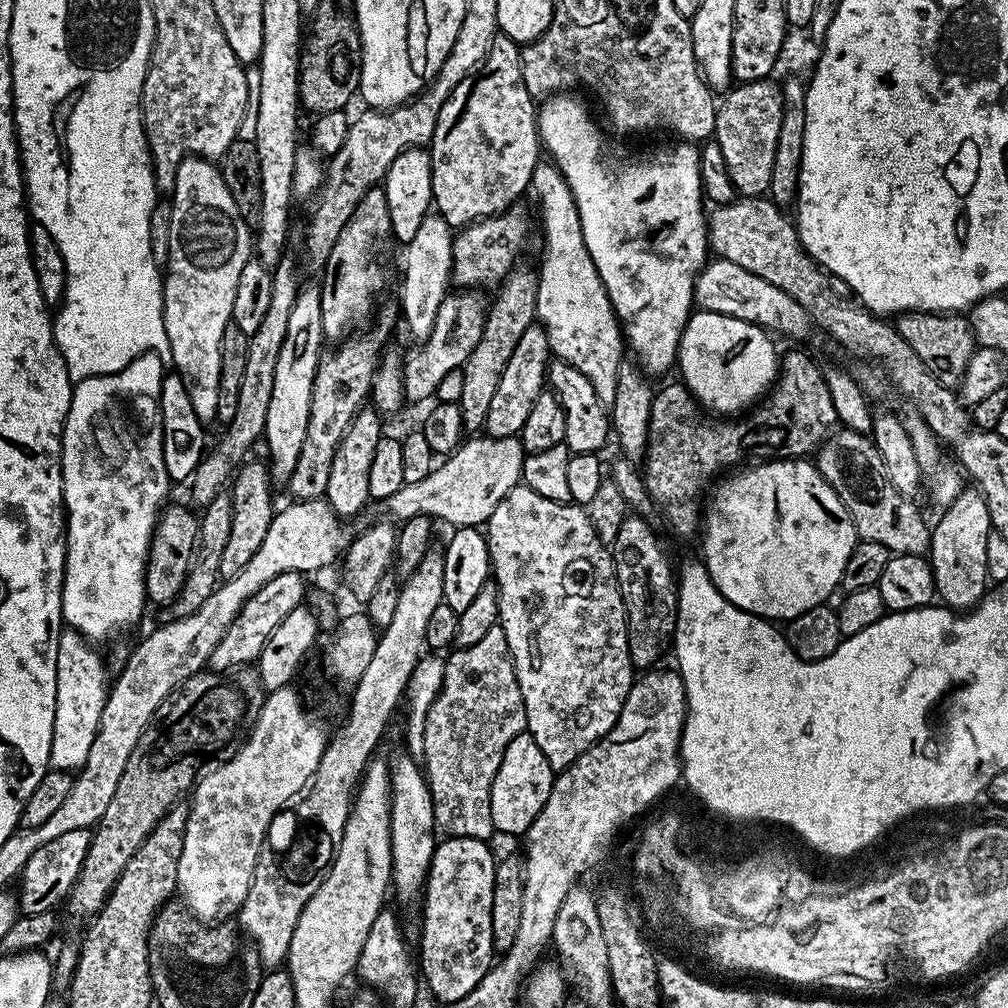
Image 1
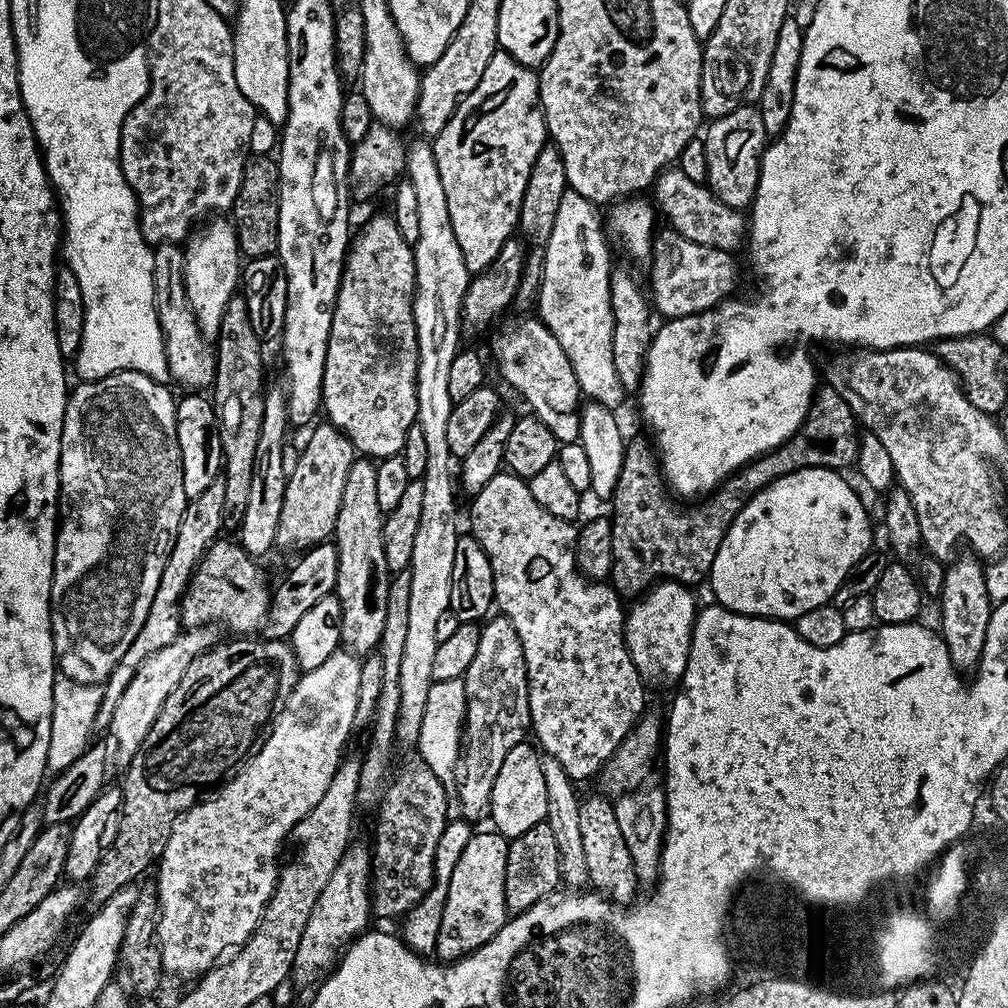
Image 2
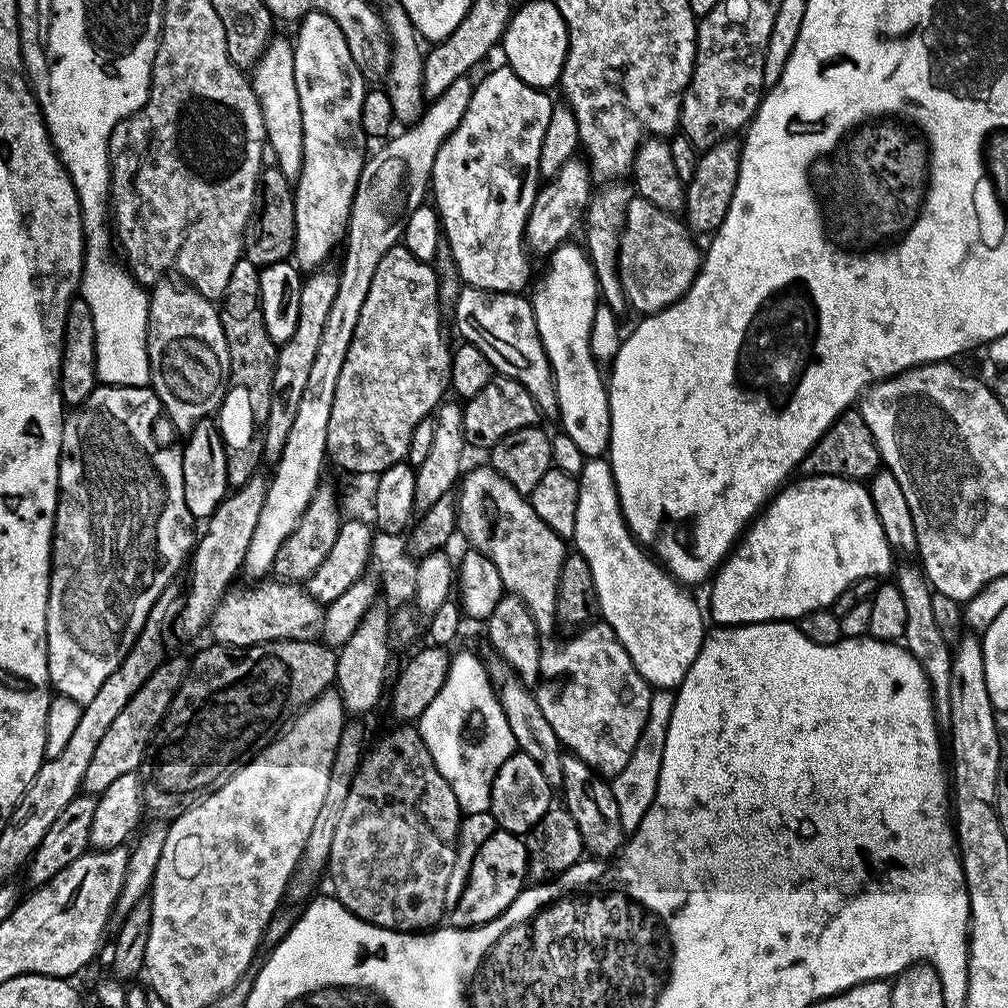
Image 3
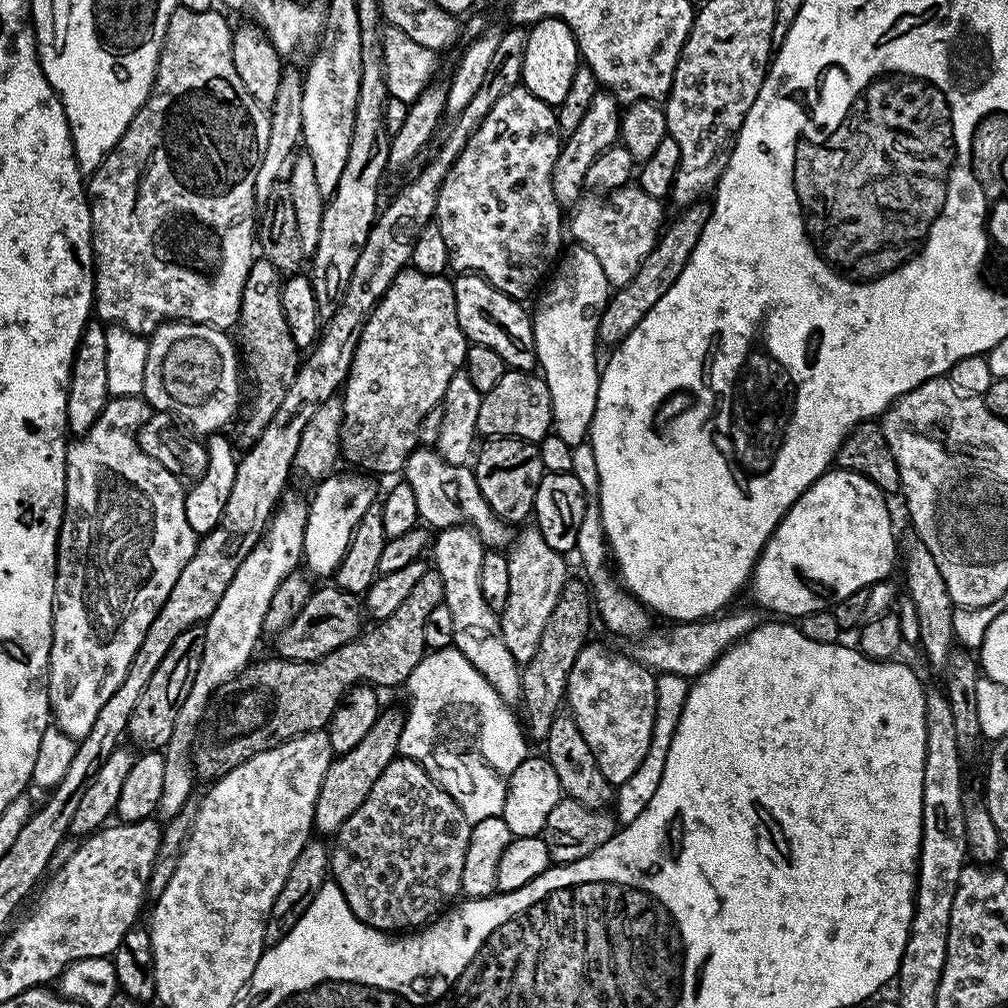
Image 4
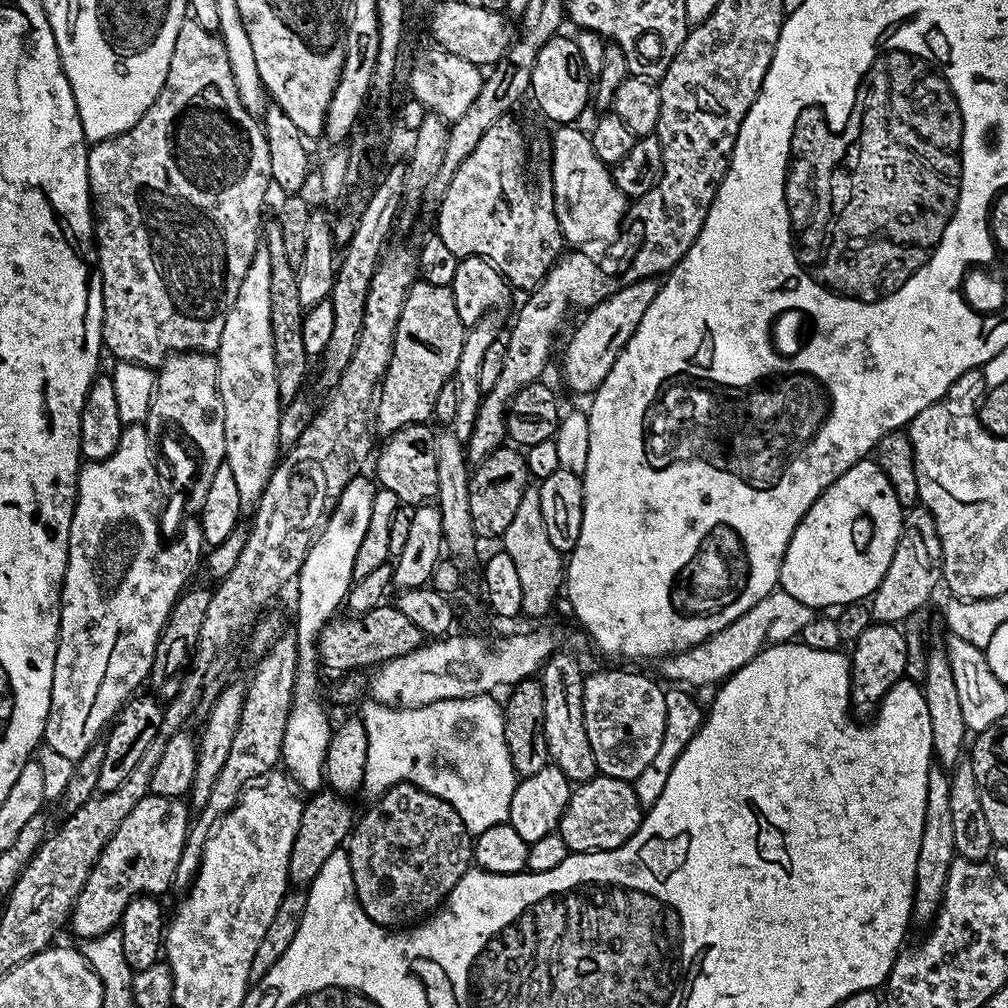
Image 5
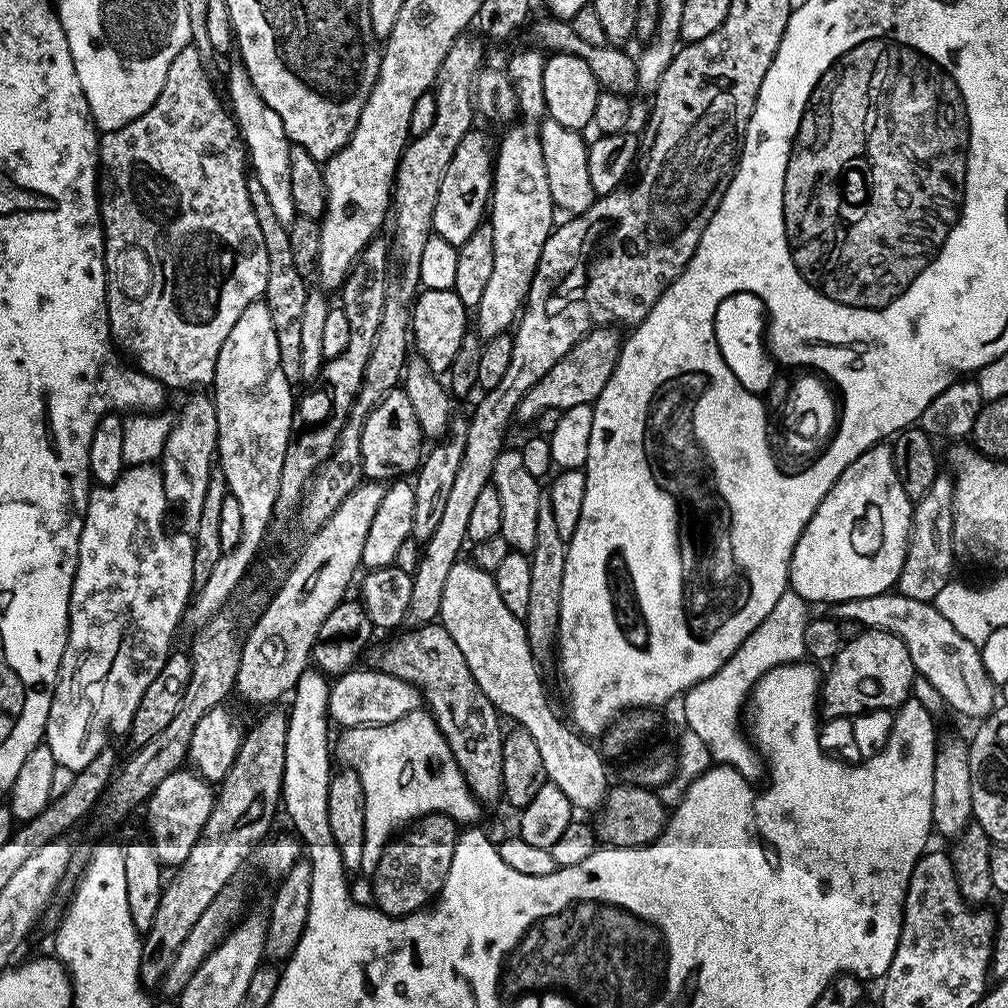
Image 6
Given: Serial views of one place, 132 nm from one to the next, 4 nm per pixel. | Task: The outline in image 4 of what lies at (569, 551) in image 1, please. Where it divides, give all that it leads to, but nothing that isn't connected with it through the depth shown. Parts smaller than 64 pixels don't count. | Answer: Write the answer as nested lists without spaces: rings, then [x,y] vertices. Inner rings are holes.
[[[420,446],[410,454],[402,469],[403,479],[414,490],[418,514],[429,529],[453,528],[463,524],[475,530],[485,549],[504,550],[513,543],[513,525],[506,523],[482,498],[476,473],[466,464],[447,464],[431,447]],[[595,642],[585,644],[570,670],[566,693],[567,711],[574,718],[578,730],[582,730],[582,738],[586,738],[586,746],[590,746],[590,754],[594,754],[602,774],[606,774],[613,786],[626,782],[641,766],[650,749],[655,720],[656,676],[651,668],[644,667],[631,656],[620,652],[611,652]]]

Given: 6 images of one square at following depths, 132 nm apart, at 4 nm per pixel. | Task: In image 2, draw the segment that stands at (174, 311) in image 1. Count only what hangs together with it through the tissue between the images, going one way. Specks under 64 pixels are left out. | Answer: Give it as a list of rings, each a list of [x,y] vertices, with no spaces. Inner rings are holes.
[[[209,219],[189,235],[183,249],[184,289],[188,305],[192,307],[202,334],[212,342],[220,332],[222,314],[230,298],[237,295],[242,280],[242,253],[236,240],[236,229],[227,219]]]

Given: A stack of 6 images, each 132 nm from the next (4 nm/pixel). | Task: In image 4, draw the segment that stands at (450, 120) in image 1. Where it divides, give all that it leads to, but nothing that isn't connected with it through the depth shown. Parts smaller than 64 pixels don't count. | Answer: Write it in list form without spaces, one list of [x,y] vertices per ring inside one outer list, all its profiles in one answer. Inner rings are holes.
[[[517,86],[506,90],[506,94],[502,94],[502,98],[498,98],[498,102],[494,102],[490,114],[486,114],[486,118],[478,126],[478,130],[474,130],[474,134],[458,154],[458,158],[452,169],[446,174],[438,194],[438,206],[436,207],[434,222],[442,230],[442,239],[446,241],[448,263],[451,271],[454,270],[453,273],[456,274],[483,276],[495,288],[521,302],[527,301],[527,296],[536,287],[539,289],[545,283],[546,277],[553,271],[554,265],[562,252],[562,247],[560,248],[560,212],[562,212],[562,206],[556,201],[554,186],[552,185],[554,162],[558,158],[562,143],[560,129],[556,127],[556,113],[557,109],[553,105],[542,102],[529,88]]]

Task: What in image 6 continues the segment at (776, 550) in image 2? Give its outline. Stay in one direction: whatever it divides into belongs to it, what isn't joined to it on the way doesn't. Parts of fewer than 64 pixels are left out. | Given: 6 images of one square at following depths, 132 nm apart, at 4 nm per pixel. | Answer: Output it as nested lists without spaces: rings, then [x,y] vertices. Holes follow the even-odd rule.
[[[881,442],[866,451],[830,486],[826,498],[802,530],[792,551],[788,567],[788,583],[807,602],[831,606],[843,600],[870,598],[889,591],[897,583],[904,559],[907,556],[908,537],[912,530],[913,501],[909,500],[896,463],[893,445]]]

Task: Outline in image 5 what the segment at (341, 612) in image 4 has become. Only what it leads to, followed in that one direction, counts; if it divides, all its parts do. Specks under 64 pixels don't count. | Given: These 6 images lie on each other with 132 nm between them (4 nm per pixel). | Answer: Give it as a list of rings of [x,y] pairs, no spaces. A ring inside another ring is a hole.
[[[385,602],[379,608],[371,608],[363,614],[344,614],[329,620],[320,631],[316,655],[327,671],[329,668],[335,674],[352,674],[364,670],[360,668],[372,670],[387,660],[410,654],[425,640],[424,633],[418,630],[418,626],[414,626],[414,622],[410,622],[410,618],[406,618],[406,614],[402,614],[402,610]]]

